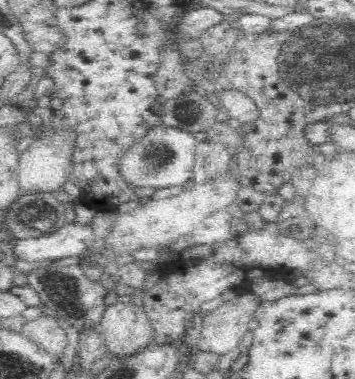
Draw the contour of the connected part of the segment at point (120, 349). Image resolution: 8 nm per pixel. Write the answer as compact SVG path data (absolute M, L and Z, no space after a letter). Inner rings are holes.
M114 297L109 301L98 330L105 340L108 359L129 356L154 342L147 314L127 299Z

